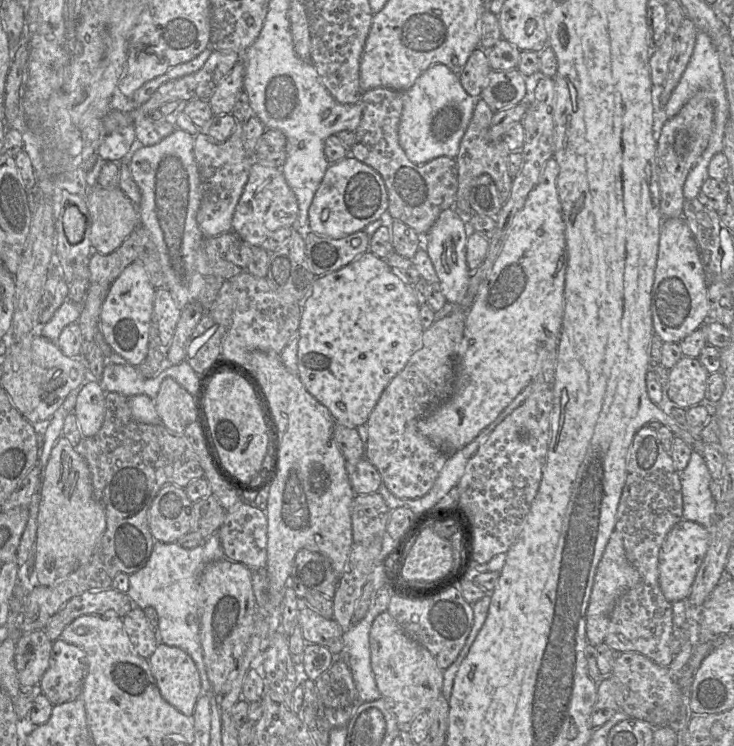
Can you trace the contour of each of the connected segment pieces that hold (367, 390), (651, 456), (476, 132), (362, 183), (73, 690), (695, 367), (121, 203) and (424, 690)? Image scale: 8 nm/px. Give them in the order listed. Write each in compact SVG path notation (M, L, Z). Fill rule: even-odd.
M367 251L338 271L315 278L311 291L302 302L302 313L298 328L298 376L305 389L329 410L336 423L350 428L357 428L367 424L369 416L385 388L403 370L411 356L418 350L423 332L419 305L410 285L388 265L385 259L381 259L371 251Z
M647 425L635 434L627 454L626 481L619 500L615 530L623 539L626 558L640 575L636 586L623 593L616 601L604 639L611 649L619 652L639 652L656 664L669 667L674 659L669 641L674 629L672 603L669 602L659 583L659 553L663 541L673 526L682 519L682 492L679 473L674 468L672 458L667 453L656 430Z
M476 98L473 116L461 139L459 152L455 158L458 167L458 189L455 208L462 215L465 223L468 223L472 214L469 195L472 180L476 177L484 173L489 174L495 182L502 202L508 199L511 192L513 178L508 173L508 155L511 151L503 139L498 141L488 140L488 131L494 113L483 99Z
M352 155L330 163L309 208L308 230L334 239L364 230L388 211L388 193L381 175Z
M61 639L53 641L49 666L39 683L42 694L53 705L80 698L87 667L82 648Z
M683 356L668 374L667 396L678 406L688 409L706 402L709 373L698 358Z
M91 187L86 195L87 207L92 219L91 243L94 252L107 255L115 251L139 225L137 206L120 189Z
M388 611L379 614L373 621L370 652L375 682L386 700L386 709L396 716L399 730L405 730L416 716L426 712L431 703L442 694L444 671L433 655L410 638Z

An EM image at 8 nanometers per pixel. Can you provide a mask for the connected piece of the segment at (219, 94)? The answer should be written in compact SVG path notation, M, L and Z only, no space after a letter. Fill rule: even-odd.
M239 61L220 82L209 99L209 104L214 115L229 114L232 112L238 94L244 90L244 76L244 64Z

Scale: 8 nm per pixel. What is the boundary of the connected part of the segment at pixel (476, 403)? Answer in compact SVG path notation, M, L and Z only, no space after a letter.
M550 158L523 208L515 216L497 259L466 311L463 338L456 355L454 391L447 401L421 422L422 433L447 455L463 448L488 427L532 382L544 354L558 351L568 262L566 226L557 189L559 171L555 158Z

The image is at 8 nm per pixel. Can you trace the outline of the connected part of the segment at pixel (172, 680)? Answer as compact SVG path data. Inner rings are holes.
M159 643L147 658L161 696L191 717L201 694L201 681L192 658L181 648Z

